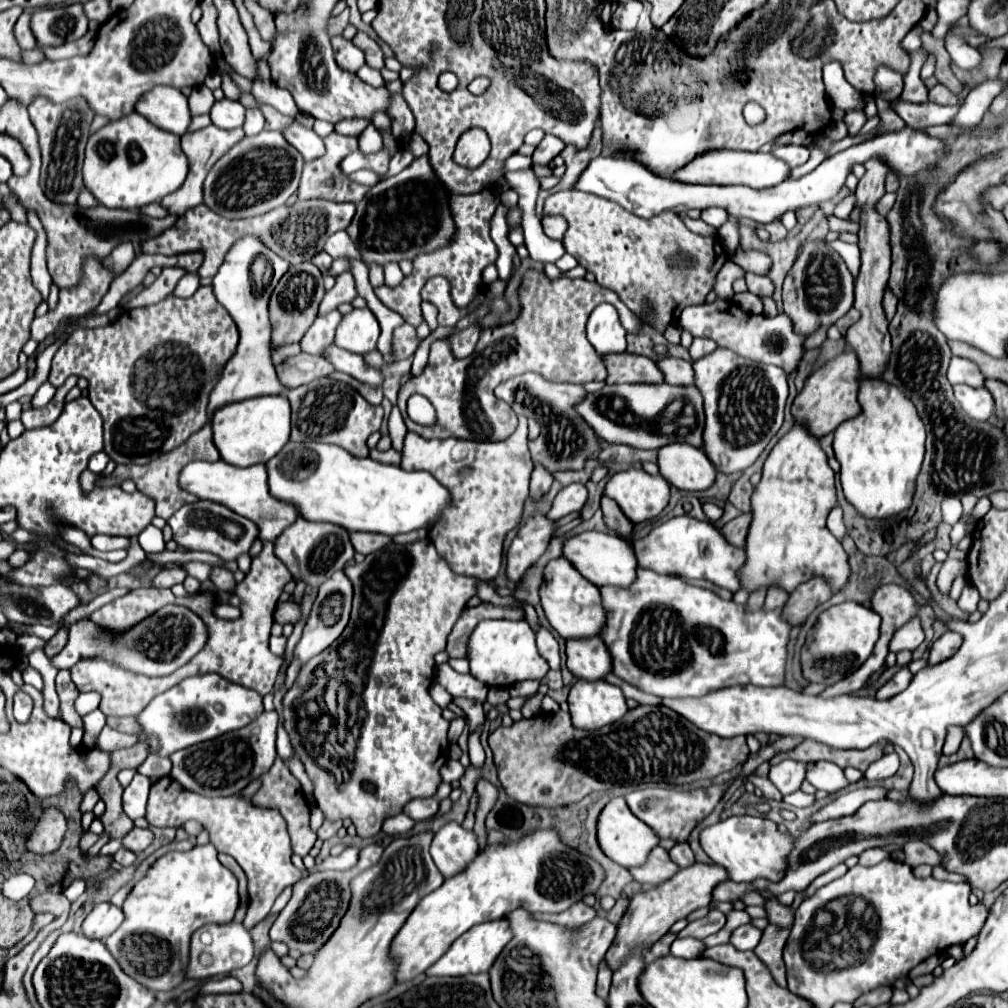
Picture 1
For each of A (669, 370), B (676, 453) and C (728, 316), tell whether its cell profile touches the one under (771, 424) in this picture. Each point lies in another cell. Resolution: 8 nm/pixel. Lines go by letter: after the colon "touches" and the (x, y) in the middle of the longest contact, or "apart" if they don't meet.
A: touches (693, 373)
B: touches (709, 460)
C: touches (754, 360)

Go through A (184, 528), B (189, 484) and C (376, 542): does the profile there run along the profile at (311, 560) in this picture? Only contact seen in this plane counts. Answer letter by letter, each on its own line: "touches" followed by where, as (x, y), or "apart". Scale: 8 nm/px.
A: apart
B: touches (285, 528)
C: touches (351, 542)

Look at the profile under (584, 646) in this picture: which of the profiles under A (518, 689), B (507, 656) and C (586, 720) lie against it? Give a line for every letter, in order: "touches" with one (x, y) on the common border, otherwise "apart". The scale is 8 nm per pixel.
A: apart
B: apart
C: touches (587, 679)

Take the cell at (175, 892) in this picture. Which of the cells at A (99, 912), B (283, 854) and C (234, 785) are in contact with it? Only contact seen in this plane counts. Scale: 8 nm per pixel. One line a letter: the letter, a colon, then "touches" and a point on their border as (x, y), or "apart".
A: touches (119, 925)
B: touches (214, 847)
C: apart

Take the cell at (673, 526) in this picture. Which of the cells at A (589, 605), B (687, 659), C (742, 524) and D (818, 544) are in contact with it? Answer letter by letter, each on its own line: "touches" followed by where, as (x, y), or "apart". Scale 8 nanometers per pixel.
A: apart
B: touches (665, 574)
C: touches (729, 542)
D: touches (740, 568)

